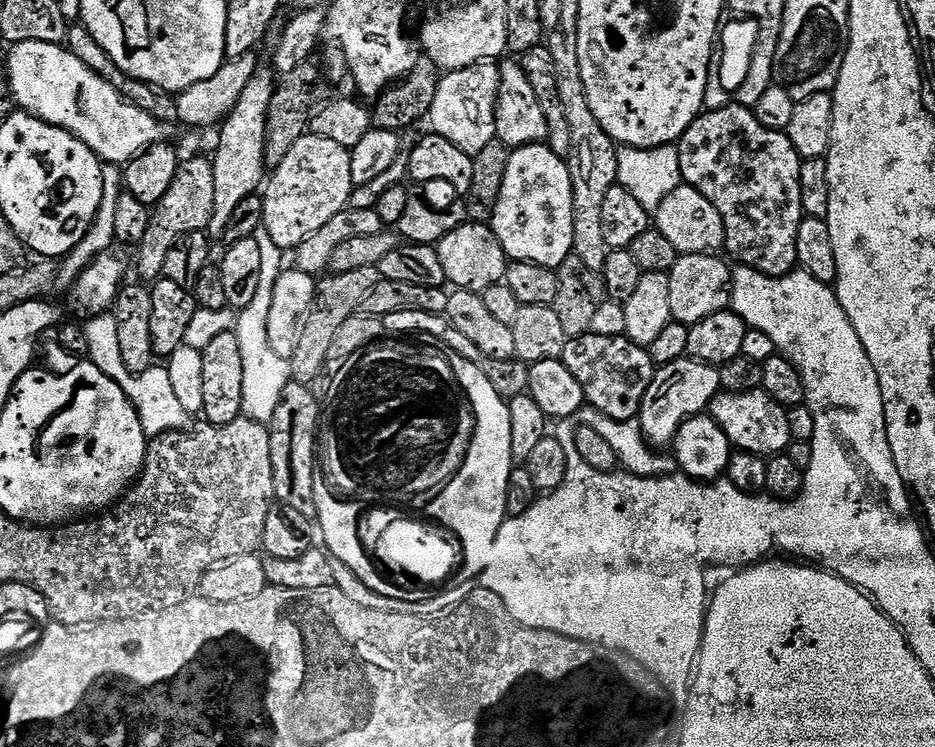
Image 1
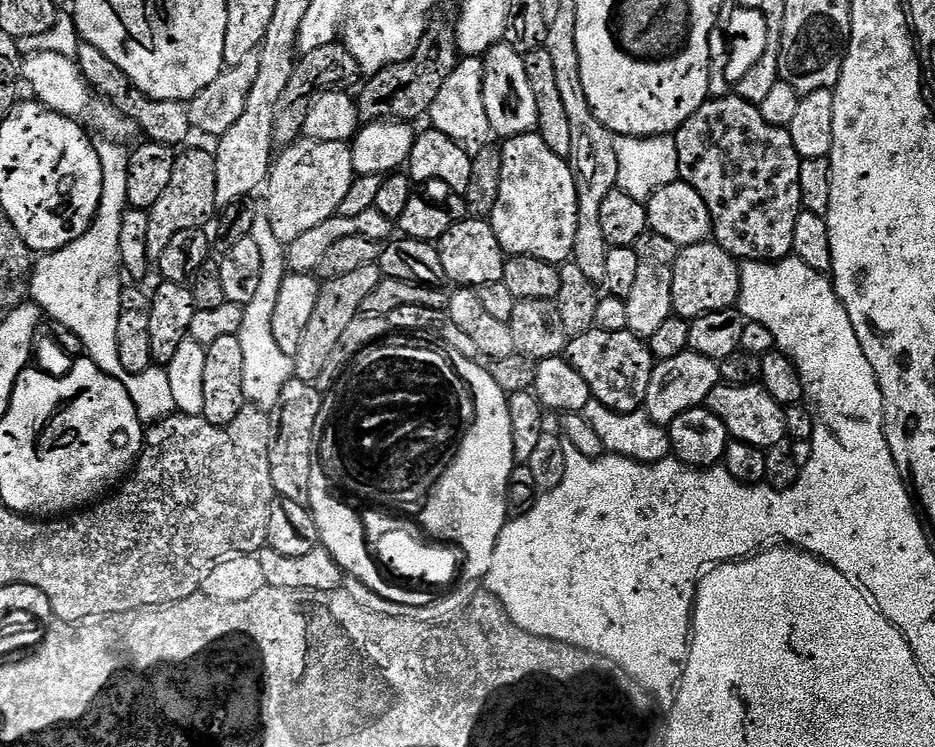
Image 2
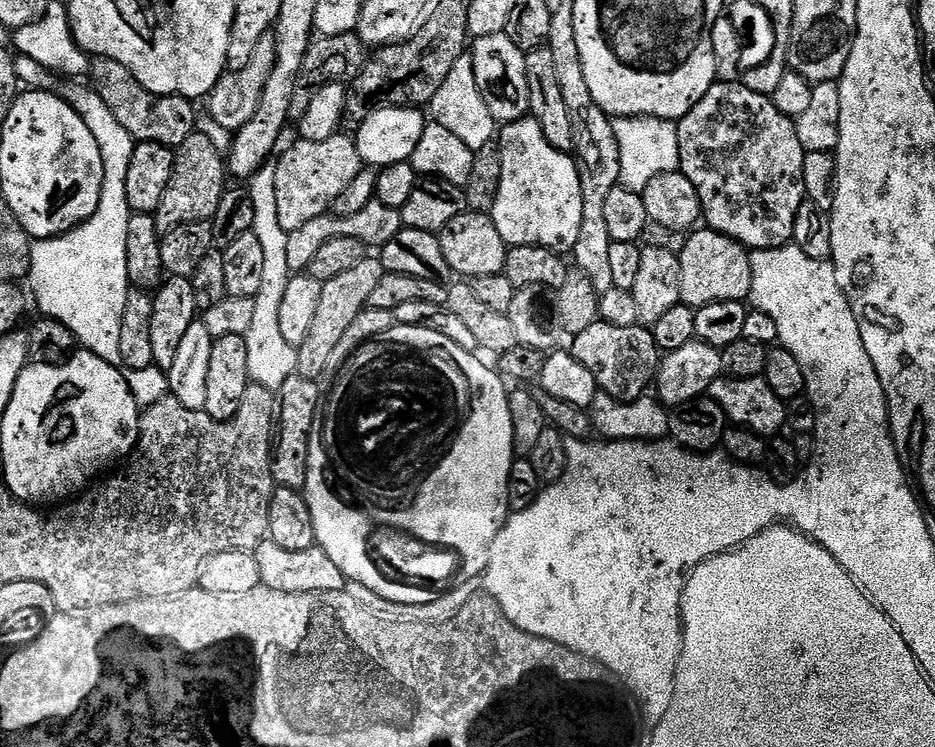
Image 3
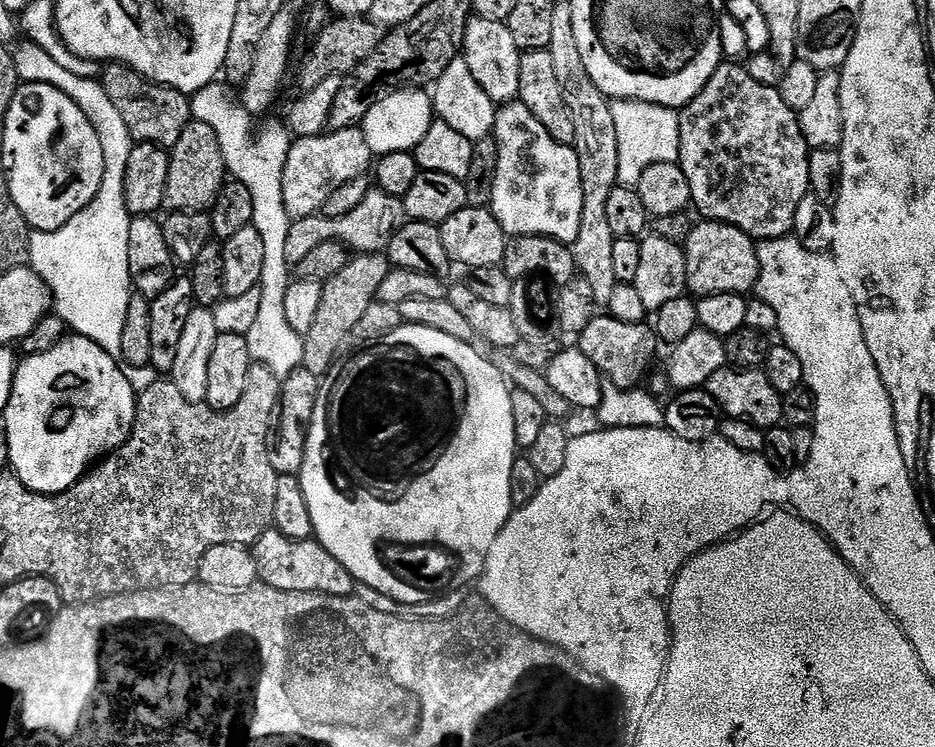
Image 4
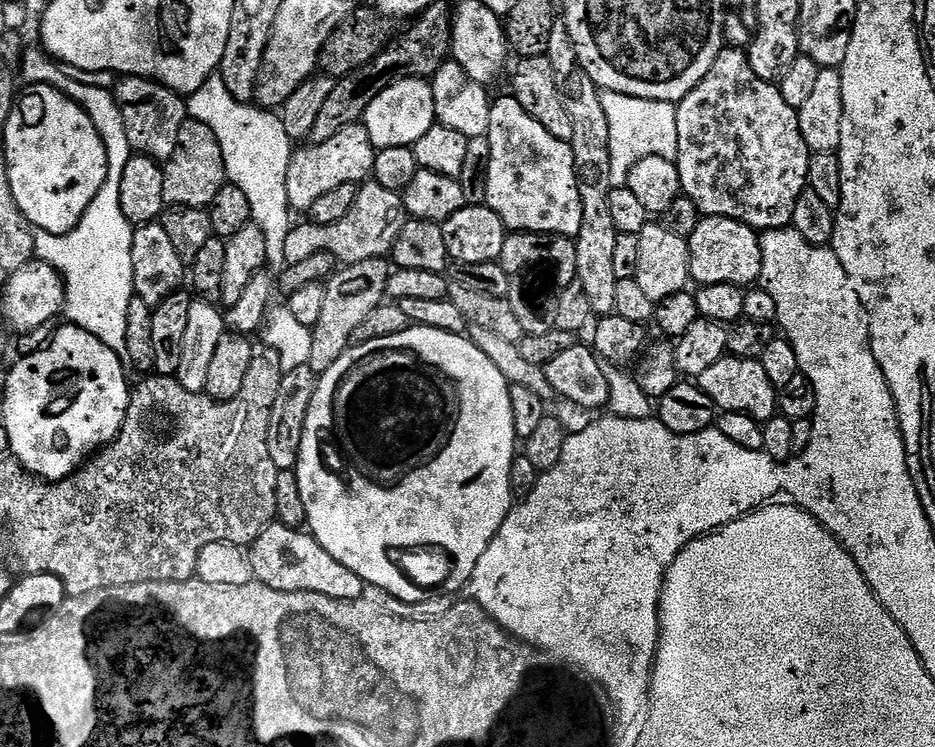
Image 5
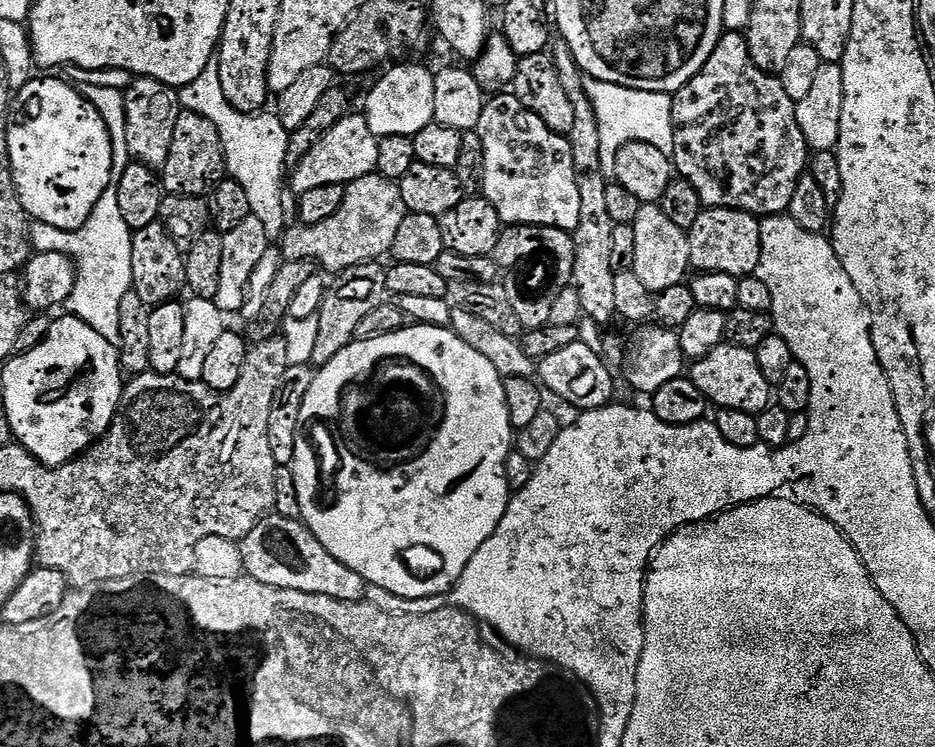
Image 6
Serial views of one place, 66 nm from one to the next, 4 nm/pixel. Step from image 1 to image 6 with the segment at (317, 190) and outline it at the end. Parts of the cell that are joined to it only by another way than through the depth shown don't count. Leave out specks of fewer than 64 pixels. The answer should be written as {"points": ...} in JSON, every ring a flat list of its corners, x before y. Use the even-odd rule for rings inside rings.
{"points":[[349,114,336,121,336,125,331,128,322,138,322,142,318,142,310,150,310,154,306,154,306,158,302,162,296,164,290,172,290,188,297,197,306,194,308,190,315,190,320,186,330,186,331,184,349,185,354,183,358,178,373,175,379,166,379,148,381,141,370,130,367,124,367,118,364,114]]}

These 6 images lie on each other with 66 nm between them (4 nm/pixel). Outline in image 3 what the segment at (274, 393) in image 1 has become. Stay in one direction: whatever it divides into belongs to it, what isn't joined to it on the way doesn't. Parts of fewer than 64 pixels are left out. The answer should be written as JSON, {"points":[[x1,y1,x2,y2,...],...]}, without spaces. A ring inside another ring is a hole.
{"points":[[265,166,250,177,250,183,246,188,254,202,252,231,255,232,262,246,262,286,254,298,254,318,251,321,250,330,243,338,246,342,246,359,250,362,248,375,251,383,278,390,282,382,286,382,286,378,297,375,297,348,290,346,290,342,286,342,278,322,282,297,286,294,286,286,292,281,294,274,290,270,290,262,286,262,288,233,282,230,282,222,278,220,278,189,275,182,275,167]]}

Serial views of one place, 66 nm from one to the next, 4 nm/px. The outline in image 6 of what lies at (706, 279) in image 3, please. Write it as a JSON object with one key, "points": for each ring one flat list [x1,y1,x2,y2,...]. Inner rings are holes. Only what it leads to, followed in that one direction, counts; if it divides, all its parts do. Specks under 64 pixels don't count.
{"points":[[704,208,688,232,692,268,697,273,717,272,737,278,751,276,760,265,762,238,760,220,742,210]]}

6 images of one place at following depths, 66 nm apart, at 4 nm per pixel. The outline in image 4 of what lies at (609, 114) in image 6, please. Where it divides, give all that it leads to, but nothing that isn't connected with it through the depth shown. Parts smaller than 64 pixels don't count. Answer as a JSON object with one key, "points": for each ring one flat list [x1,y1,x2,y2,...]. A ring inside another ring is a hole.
{"points":[[617,100,612,104,614,130,618,130,618,178,617,185,622,188,636,188,646,174,646,170,655,164,674,164,680,158,680,112,675,108,663,108,657,104,647,104,637,100]]}

